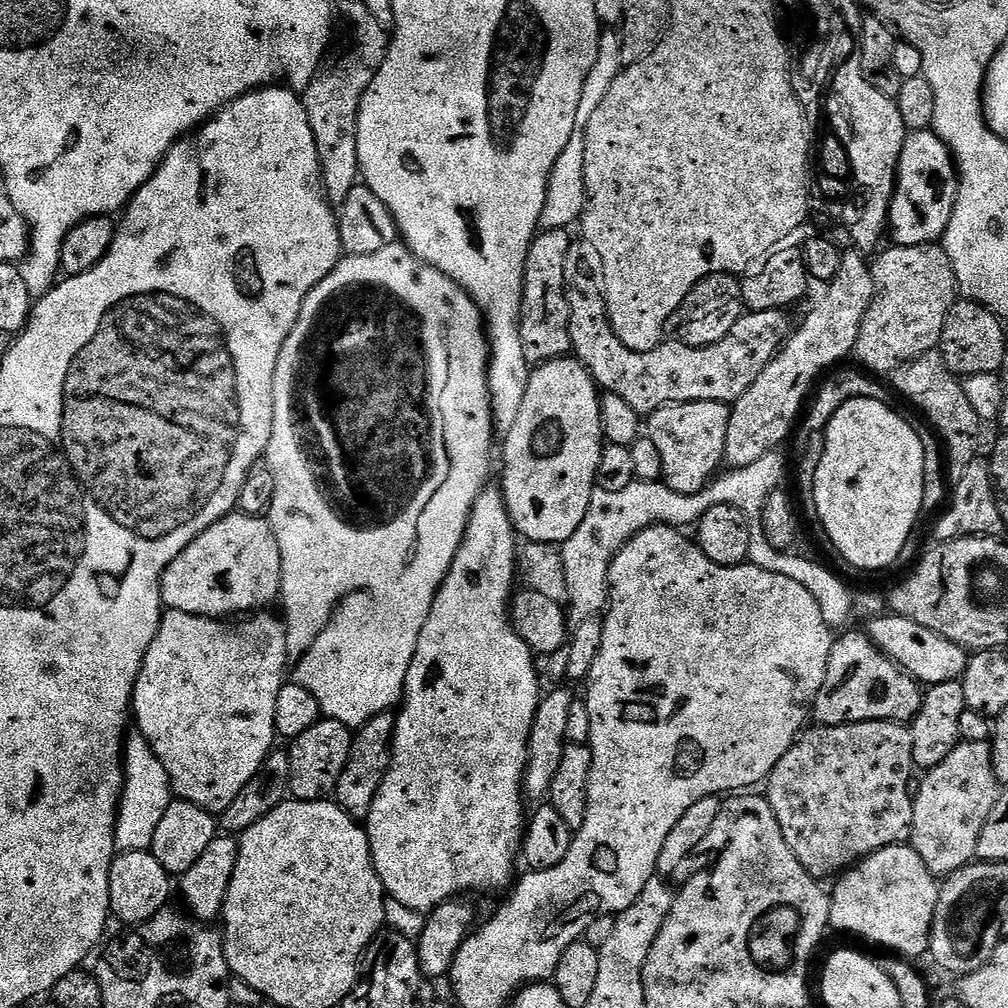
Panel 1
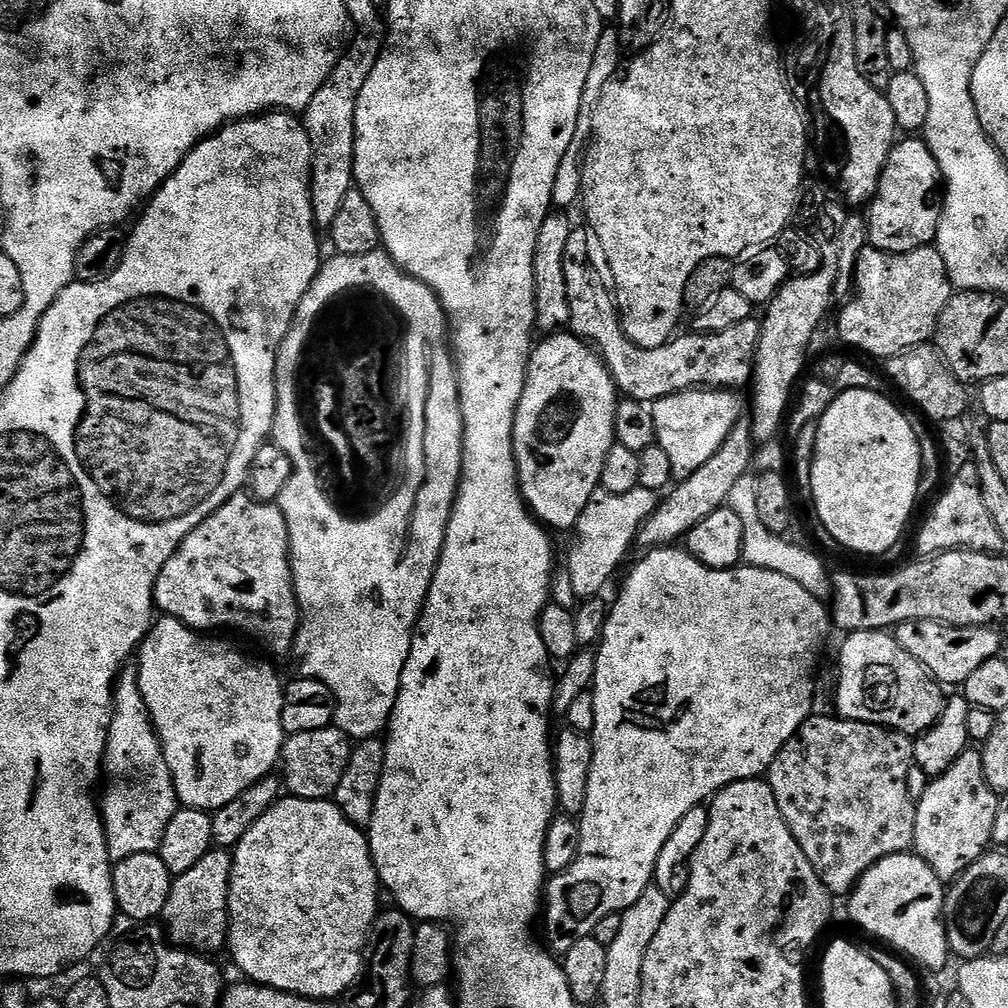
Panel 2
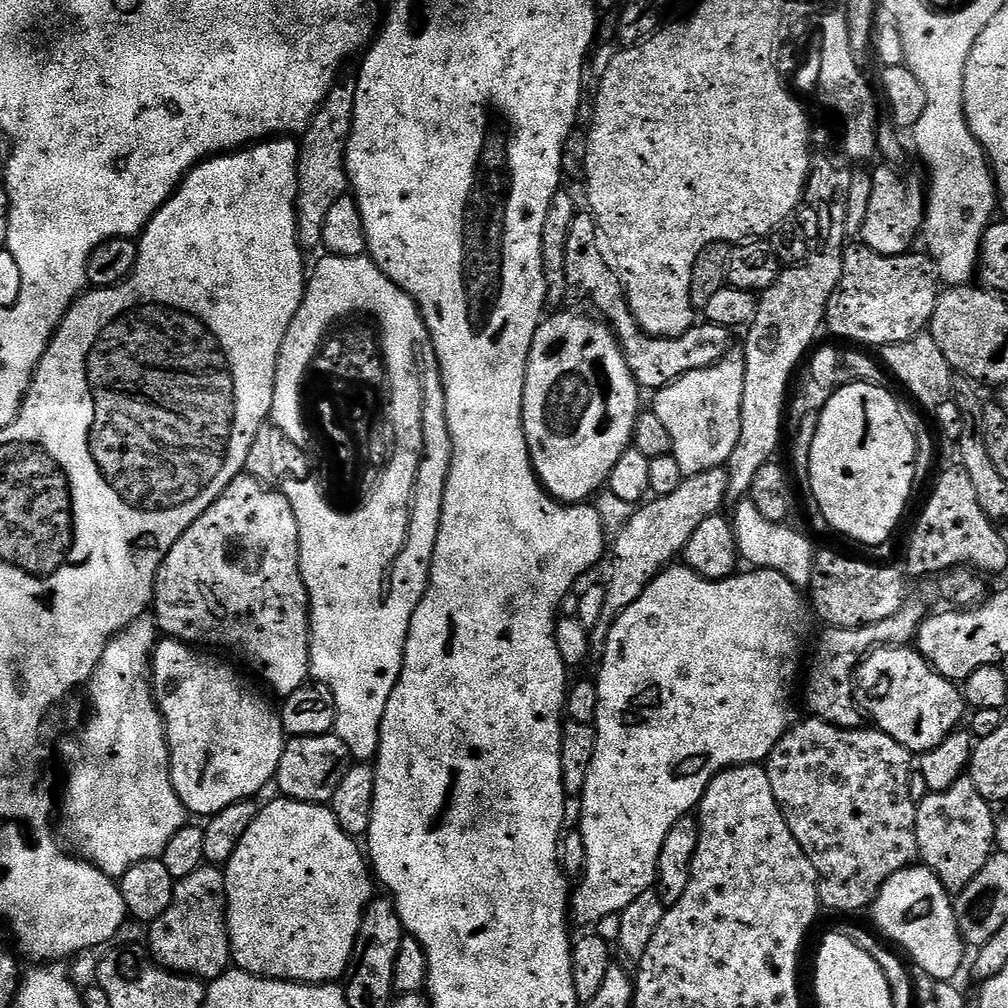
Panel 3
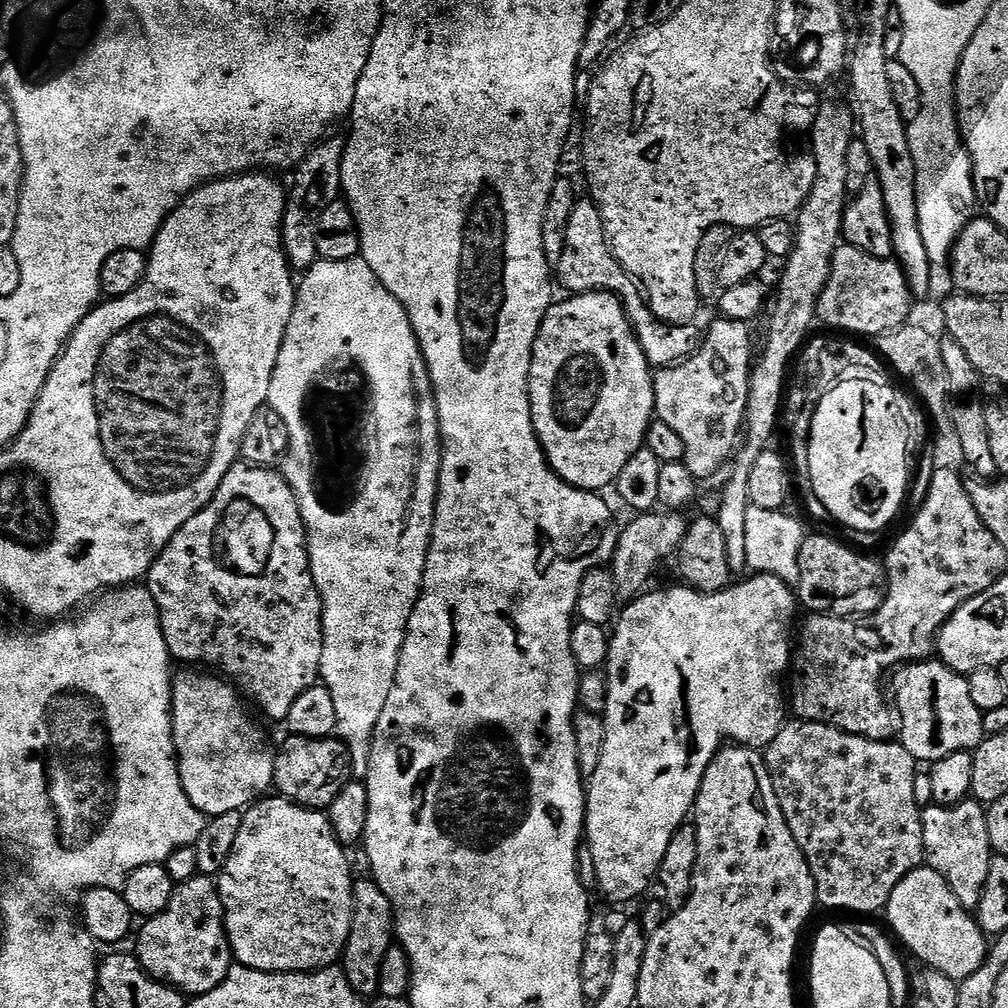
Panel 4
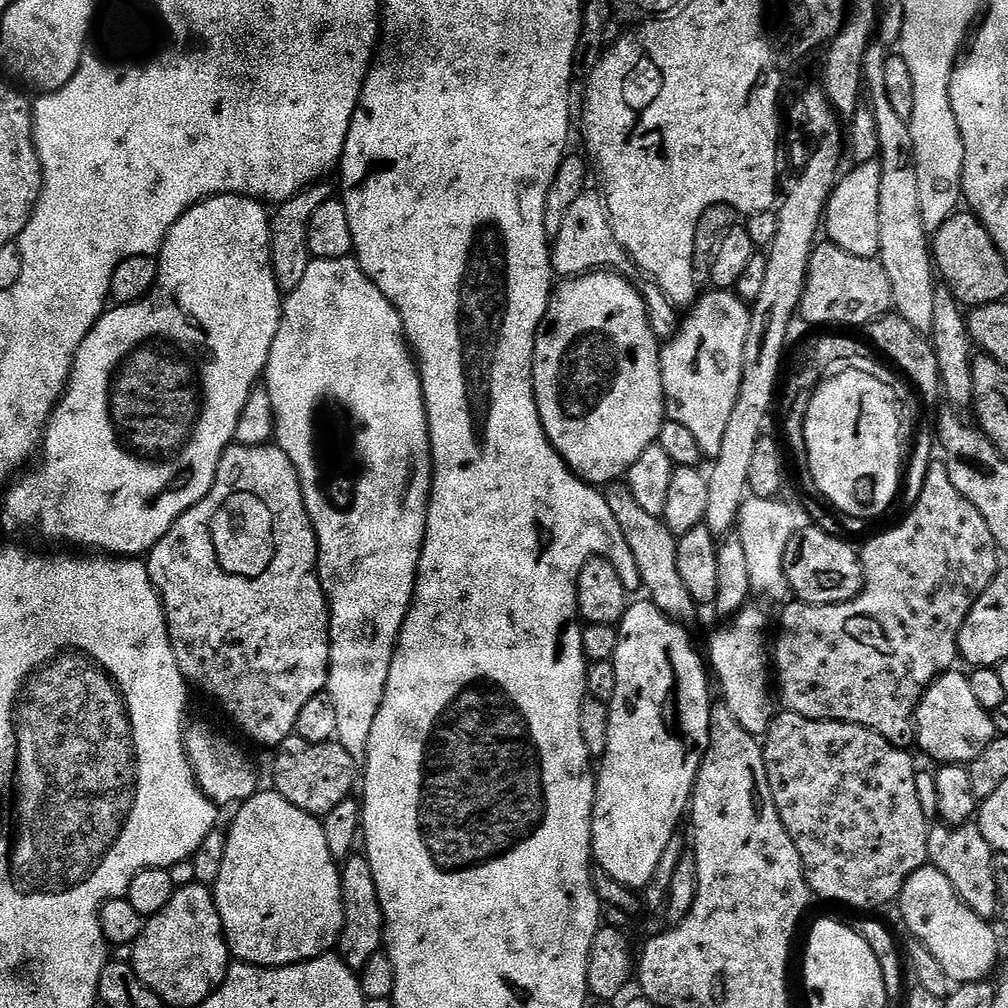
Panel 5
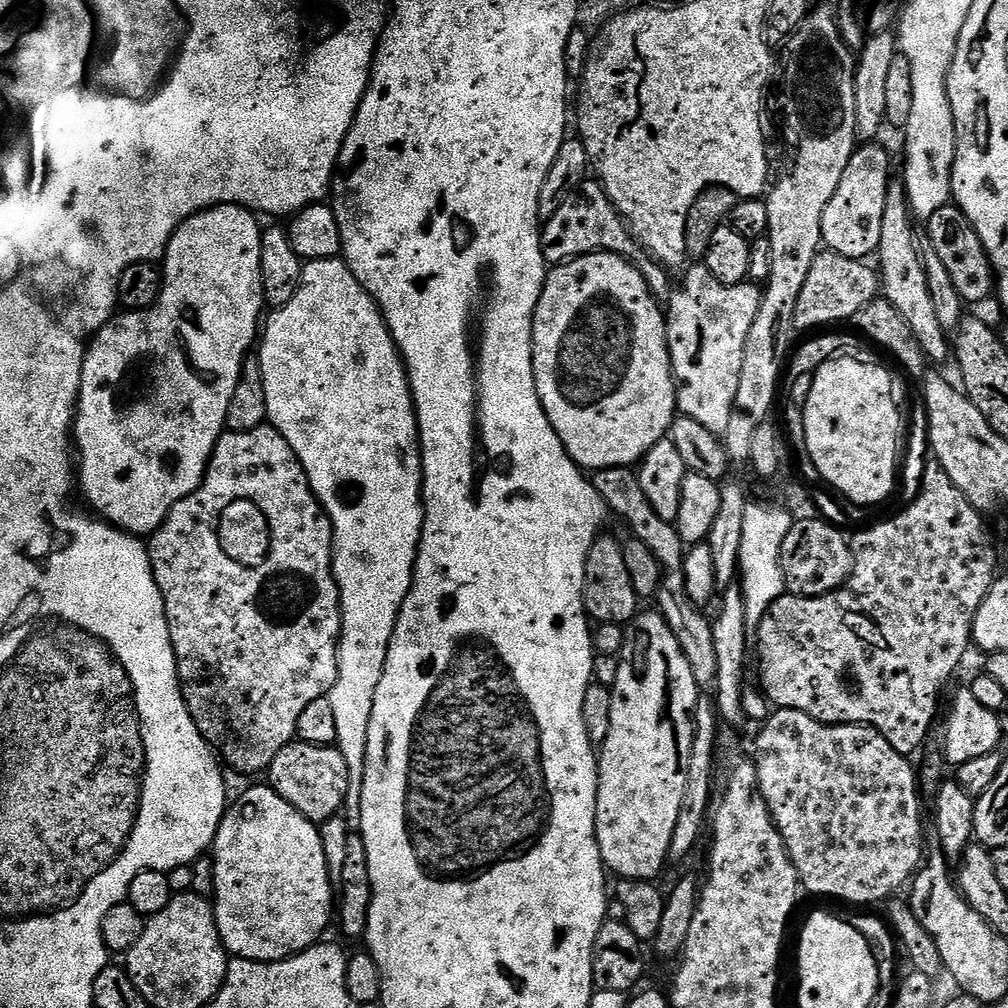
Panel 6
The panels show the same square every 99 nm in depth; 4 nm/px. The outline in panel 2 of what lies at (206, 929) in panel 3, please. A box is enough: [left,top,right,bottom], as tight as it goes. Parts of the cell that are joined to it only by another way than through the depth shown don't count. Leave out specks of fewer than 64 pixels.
[162,850,232,954]

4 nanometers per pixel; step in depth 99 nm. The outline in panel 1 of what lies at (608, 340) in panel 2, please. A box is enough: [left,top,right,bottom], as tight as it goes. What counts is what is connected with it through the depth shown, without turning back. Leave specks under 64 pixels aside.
[566,238,794,414]

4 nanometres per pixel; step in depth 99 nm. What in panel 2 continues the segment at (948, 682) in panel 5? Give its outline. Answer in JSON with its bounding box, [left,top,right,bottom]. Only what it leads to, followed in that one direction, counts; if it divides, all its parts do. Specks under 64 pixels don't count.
[836,630,946,737]

